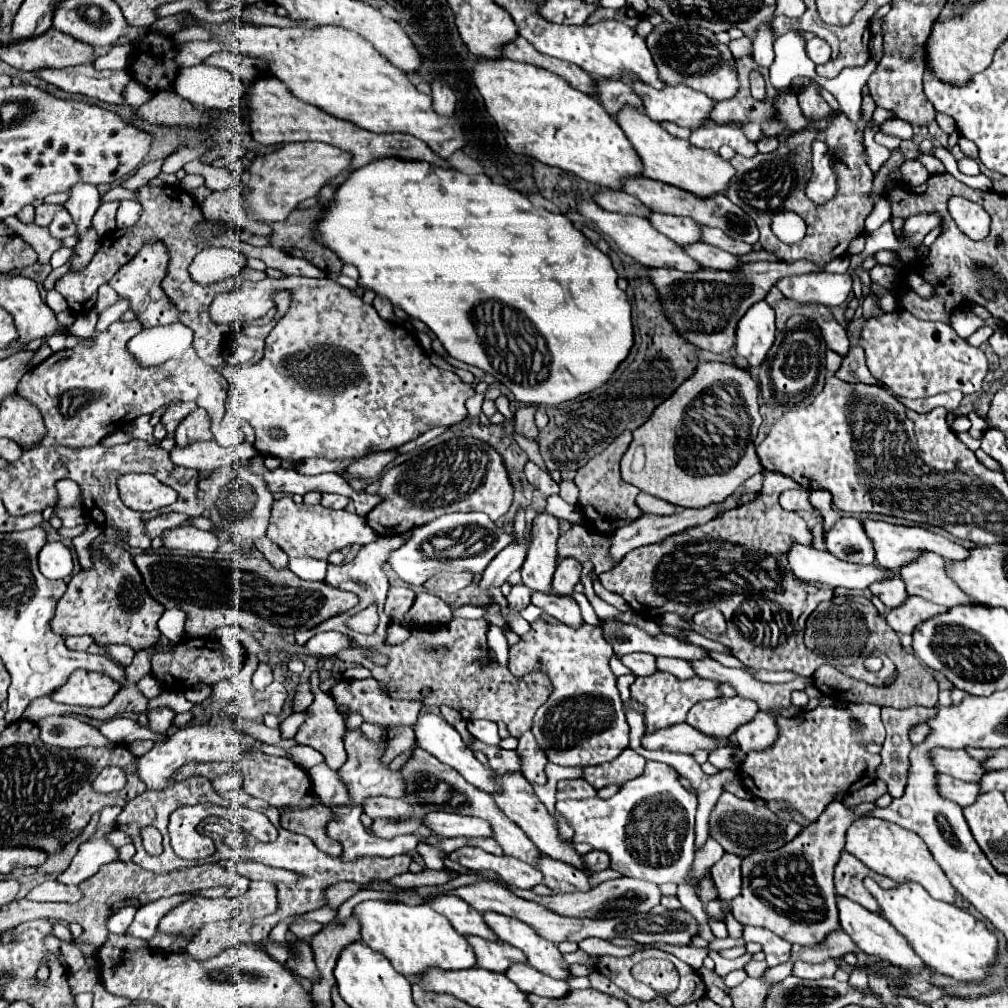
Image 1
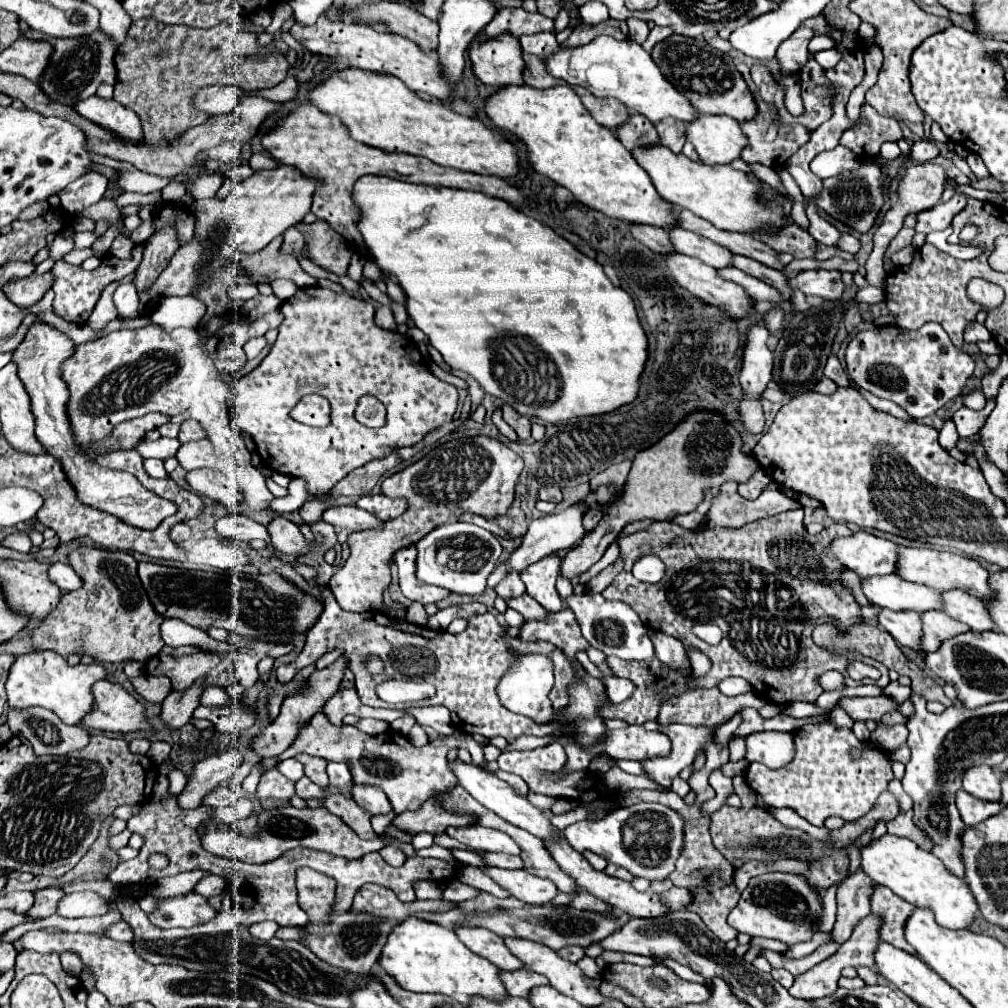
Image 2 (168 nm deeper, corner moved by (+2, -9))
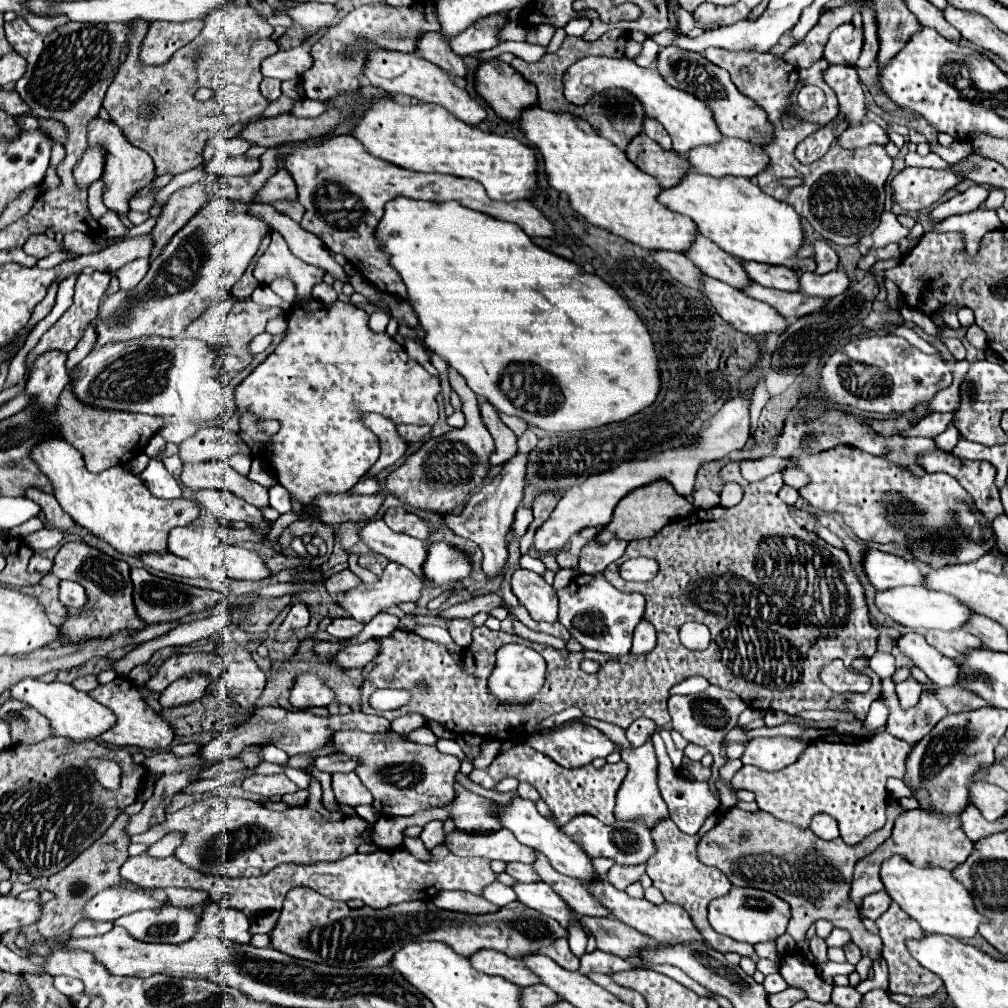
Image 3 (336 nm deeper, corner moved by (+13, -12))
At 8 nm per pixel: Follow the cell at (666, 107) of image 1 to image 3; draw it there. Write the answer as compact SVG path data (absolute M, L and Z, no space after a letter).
M723 138L715 146L693 148L687 156L695 172L717 178L721 176L755 178L769 164L769 156L761 146L753 146L751 142L739 138Z

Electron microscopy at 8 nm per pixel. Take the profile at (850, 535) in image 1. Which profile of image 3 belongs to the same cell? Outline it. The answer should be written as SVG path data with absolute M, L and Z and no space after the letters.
M869 550L865 554L863 568L877 590L897 588L897 586L923 586L925 572L929 572L925 564L909 562L879 550Z

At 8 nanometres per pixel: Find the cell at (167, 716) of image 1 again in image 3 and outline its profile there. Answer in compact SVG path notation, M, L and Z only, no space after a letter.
M199 672L183 676L181 680L175 680L173 684L169 684L169 688L165 688L165 692L161 694L159 702L161 702L163 708L195 702L195 700L205 696L209 682L211 682L209 676L199 674Z

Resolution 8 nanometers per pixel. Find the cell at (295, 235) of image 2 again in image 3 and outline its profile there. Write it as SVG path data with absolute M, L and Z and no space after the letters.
M271 232L271 244L257 260L253 276L261 284L271 284L275 278L291 278L297 286L299 296L309 296L313 286L323 280L325 270L319 266L305 264L291 254L285 238L279 232Z

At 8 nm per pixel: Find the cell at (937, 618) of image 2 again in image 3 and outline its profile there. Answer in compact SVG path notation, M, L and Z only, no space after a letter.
M927 630L925 638L931 646L935 646L941 654L945 654L947 658L961 662L965 658L967 650L973 648L981 648L981 640L973 634L969 634L967 630L955 630L955 632L943 632L943 630Z

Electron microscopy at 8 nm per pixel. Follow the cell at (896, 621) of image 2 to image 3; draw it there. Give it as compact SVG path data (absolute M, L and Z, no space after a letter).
M909 632L897 640L897 646L903 654L909 656L909 660L919 666L931 682L935 682L941 688L955 686L961 680L961 668L941 652L937 652L933 646L927 644L923 634Z

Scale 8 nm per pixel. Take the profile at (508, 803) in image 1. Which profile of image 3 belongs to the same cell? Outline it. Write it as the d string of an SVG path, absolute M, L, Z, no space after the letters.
M605 880L591 882L587 888L591 890L591 894L593 894L605 908L609 908L609 910L613 912L613 916L615 916L617 920L621 920L623 924L627 924L627 926L631 926L631 928L635 928L635 930L639 930L639 932L651 936L651 938L657 940L657 942L665 942L665 944L705 942L703 936L697 932L697 928L695 928L691 916L689 916L681 906L673 906L673 904L667 904L667 902L661 904L661 906L655 906L655 904L651 904L649 900L645 900L645 898L641 898L641 900L631 898L631 896L627 896L627 894L621 892L621 890L617 890L615 886L611 886L611 884L605 882Z

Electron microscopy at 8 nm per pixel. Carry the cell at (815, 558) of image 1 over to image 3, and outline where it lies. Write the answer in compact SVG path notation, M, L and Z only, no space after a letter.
M901 586L901 588L877 592L875 602L881 612L885 612L895 622L913 630L929 630L929 628L957 630L957 628L963 628L973 616L973 610L967 604L961 604L961 600L957 600L955 596L931 590L931 588L923 588L923 586Z

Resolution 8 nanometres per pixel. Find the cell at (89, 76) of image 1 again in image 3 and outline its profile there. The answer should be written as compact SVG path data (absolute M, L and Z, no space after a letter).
M97 118L93 120L93 124L89 124L89 144L105 144L105 170L103 170L103 178L105 178L105 206L113 212L117 212L119 216L127 216L129 212L129 200L143 190L153 178L155 178L155 168L153 168L153 160L149 160L149 154L131 146L127 142L127 138L123 136L121 128L117 128L117 124L107 124L105 120Z

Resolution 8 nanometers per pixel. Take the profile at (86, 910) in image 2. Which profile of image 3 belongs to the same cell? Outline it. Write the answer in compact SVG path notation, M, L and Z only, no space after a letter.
M109 888L99 892L91 902L85 906L85 918L89 920L117 920L135 910L149 910L161 908L163 902L155 900L147 892L135 892L127 888Z

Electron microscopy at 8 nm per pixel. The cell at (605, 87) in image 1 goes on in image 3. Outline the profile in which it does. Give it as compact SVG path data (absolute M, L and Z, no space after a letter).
M639 134L631 140L627 156L637 168L655 176L663 188L677 186L683 180L683 176L691 170L691 164L685 156L677 156L673 150L657 146L645 134Z

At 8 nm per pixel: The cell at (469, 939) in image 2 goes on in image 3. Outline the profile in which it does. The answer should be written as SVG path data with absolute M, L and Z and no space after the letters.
M479 950L469 958L469 962L479 972L485 972L489 976L501 976L501 978L505 978L505 980L509 980L521 988L527 988L527 986L541 982L525 966L525 962L521 958L509 958L501 952L495 952L495 950Z

